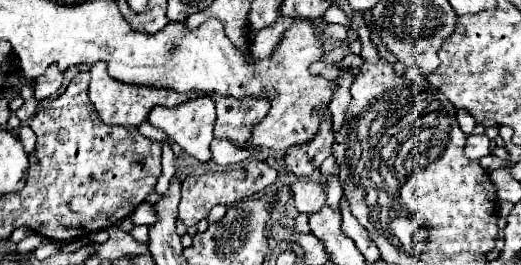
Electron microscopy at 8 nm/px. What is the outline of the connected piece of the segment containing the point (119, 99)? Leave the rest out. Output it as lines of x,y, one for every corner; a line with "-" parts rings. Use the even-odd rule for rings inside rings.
102,62
94,64
90,68
90,74
92,74
92,80
88,86
88,98
94,110
98,112
98,116
110,126
140,126
142,122
148,120
148,112
154,106
178,106
180,102
190,100
188,94
176,94
174,90
154,90
154,88
144,88
144,86
122,84
108,76
106,66

